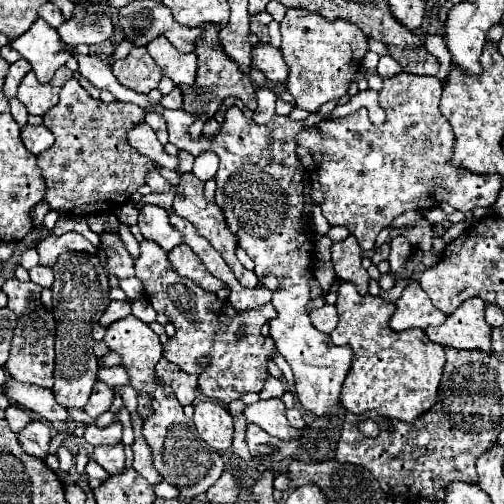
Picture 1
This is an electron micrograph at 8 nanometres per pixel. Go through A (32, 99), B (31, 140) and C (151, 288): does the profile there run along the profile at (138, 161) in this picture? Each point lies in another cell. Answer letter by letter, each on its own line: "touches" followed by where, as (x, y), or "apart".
A: touches (59, 96)
B: touches (52, 134)
C: apart

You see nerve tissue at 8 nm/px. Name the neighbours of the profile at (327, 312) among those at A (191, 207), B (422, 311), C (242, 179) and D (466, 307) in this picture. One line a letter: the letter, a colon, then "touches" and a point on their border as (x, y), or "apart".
A: apart
B: apart
C: touches (316, 326)
D: apart

